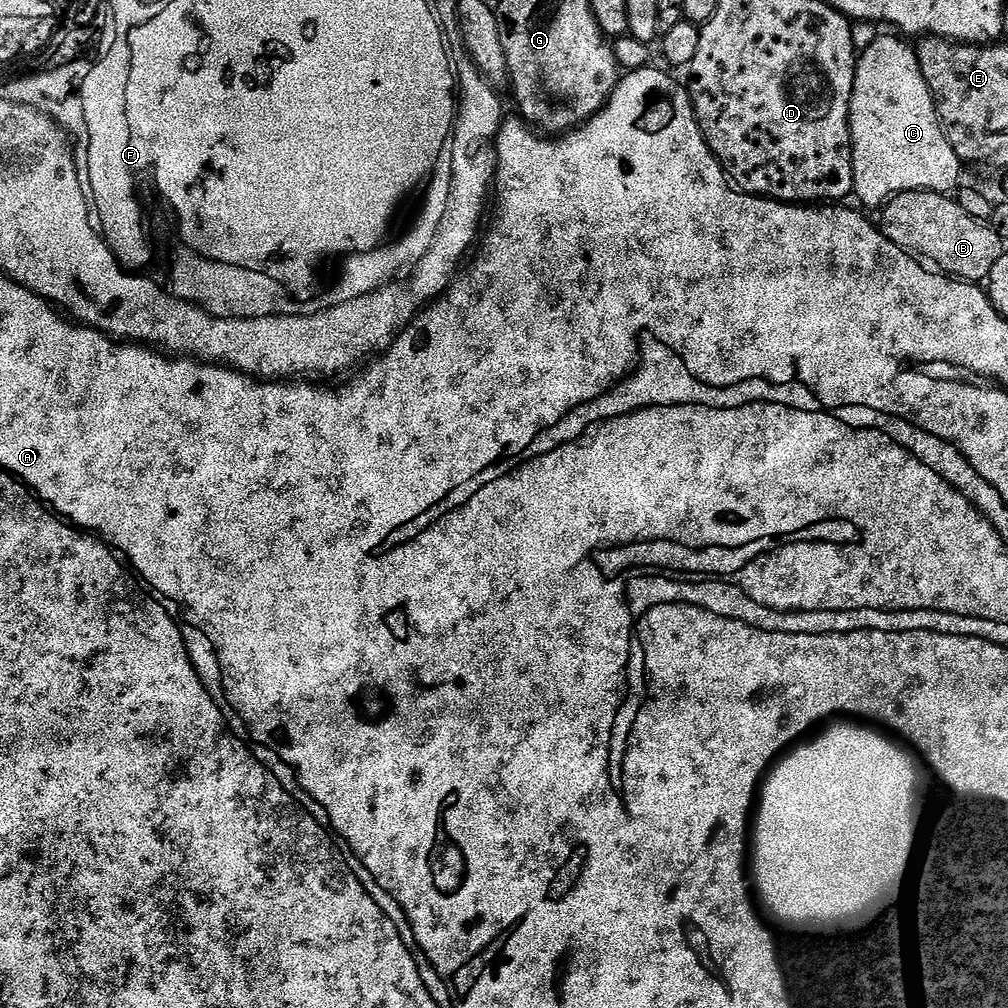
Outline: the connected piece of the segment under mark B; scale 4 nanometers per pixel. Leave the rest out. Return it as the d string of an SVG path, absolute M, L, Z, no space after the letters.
M900 192L883 205L880 214L878 227L886 238L890 238L890 242L894 242L909 254L923 258L929 265L937 264L932 266L958 280L987 281L994 270L994 262L998 262L1002 251L1002 242L991 223L970 218L970 214L966 214L966 210L962 210L962 206L951 195L942 192Z

